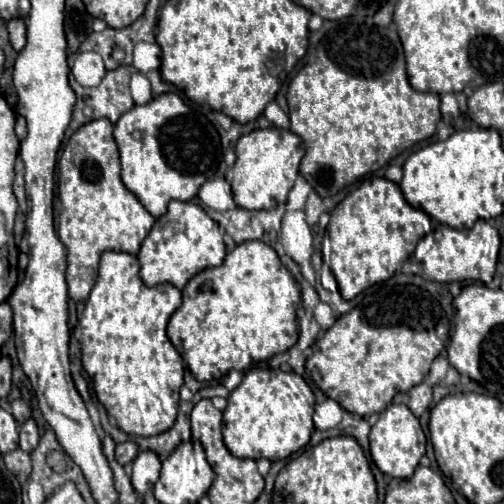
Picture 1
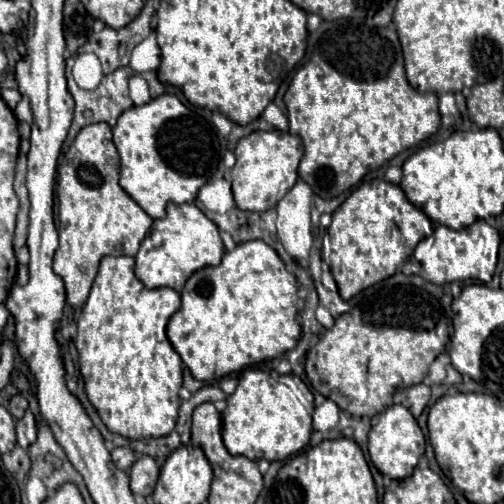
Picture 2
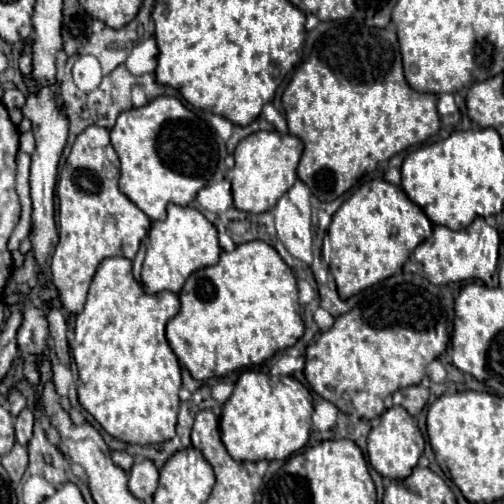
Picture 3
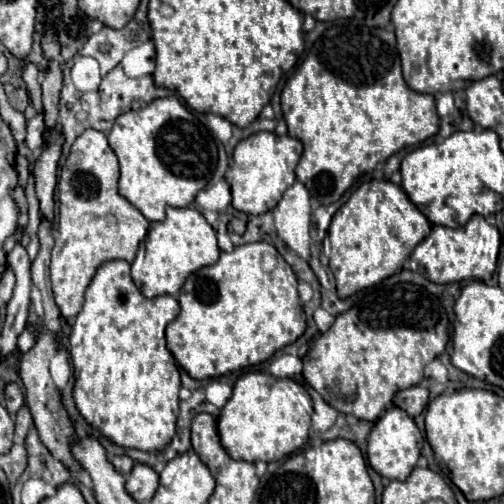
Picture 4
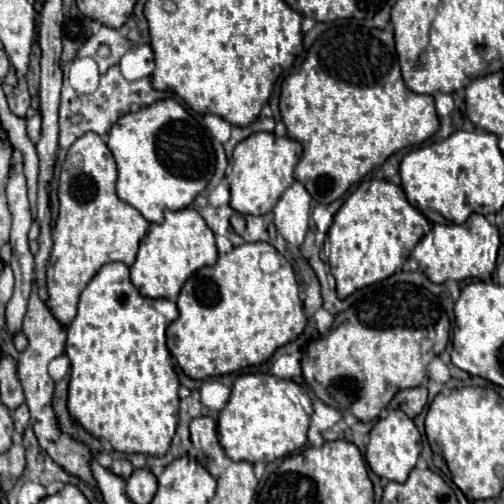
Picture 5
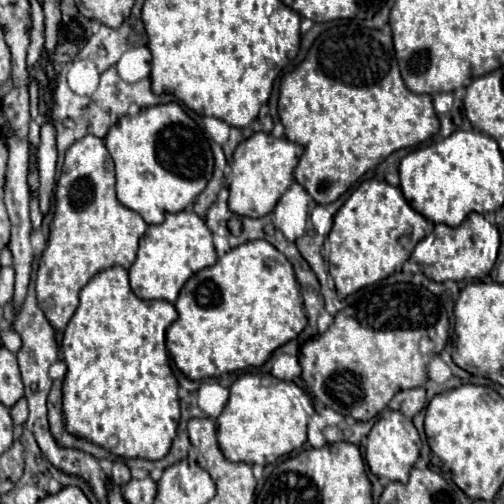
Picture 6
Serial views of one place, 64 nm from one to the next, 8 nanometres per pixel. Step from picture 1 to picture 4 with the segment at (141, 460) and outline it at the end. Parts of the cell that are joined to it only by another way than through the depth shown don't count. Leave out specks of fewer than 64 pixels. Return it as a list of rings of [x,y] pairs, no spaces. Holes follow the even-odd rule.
[[[134,464],[126,480],[126,490],[136,502],[146,502],[158,490],[158,474],[148,464]]]

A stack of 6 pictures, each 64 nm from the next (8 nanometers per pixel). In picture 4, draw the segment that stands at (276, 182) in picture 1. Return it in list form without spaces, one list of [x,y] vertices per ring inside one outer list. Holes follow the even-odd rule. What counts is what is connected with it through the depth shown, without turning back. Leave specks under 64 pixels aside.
[[[256,132],[234,148],[234,164],[230,168],[232,206],[246,214],[264,214],[272,210],[280,196],[296,182],[294,168],[300,160],[302,144],[292,136],[278,136],[274,132]]]

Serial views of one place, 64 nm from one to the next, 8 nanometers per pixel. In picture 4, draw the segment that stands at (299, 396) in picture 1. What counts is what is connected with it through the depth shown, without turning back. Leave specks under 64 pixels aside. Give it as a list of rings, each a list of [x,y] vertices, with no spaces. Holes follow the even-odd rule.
[[[244,372],[234,384],[230,400],[220,410],[218,434],[230,458],[244,460],[244,462],[260,462],[260,460],[274,462],[300,450],[308,442],[310,414],[312,414],[312,398],[302,384],[290,378],[274,378],[266,372]]]

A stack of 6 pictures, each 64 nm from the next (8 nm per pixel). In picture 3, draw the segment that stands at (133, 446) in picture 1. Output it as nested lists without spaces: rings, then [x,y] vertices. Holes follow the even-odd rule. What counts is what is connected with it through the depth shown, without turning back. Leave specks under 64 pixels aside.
[[[112,452],[112,462],[128,472],[132,468],[132,464],[134,464],[134,458],[128,452]]]

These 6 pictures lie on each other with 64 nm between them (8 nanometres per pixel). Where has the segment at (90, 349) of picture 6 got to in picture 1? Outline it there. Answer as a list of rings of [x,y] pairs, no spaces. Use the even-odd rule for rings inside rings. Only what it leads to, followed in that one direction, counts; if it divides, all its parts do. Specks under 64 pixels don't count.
[[[108,250],[100,258],[100,272],[96,284],[86,300],[86,308],[80,318],[80,348],[82,366],[88,372],[96,398],[106,406],[108,416],[116,420],[116,426],[126,434],[156,436],[172,428],[178,414],[178,390],[184,384],[184,362],[166,336],[168,318],[182,304],[182,292],[174,284],[146,286],[140,278],[140,262],[134,254]]]

